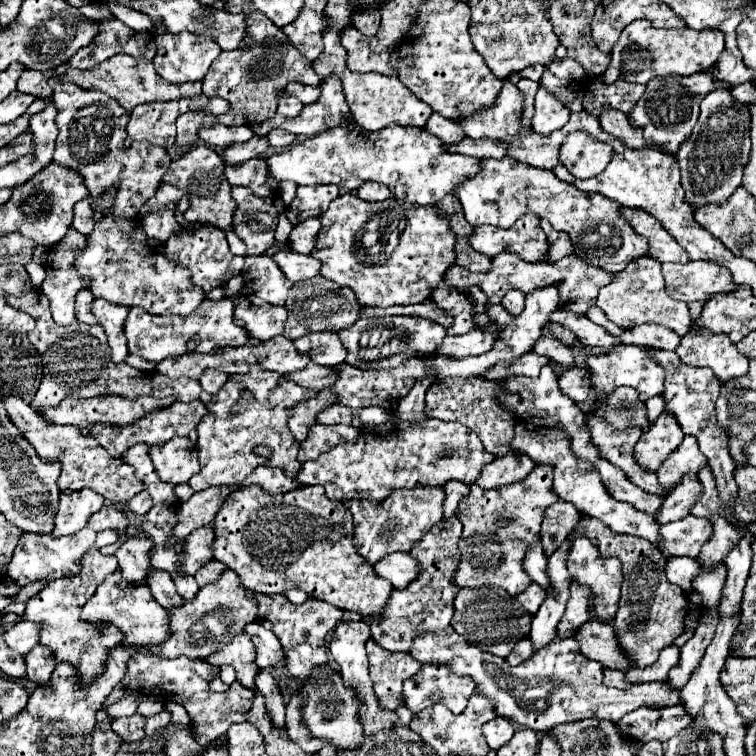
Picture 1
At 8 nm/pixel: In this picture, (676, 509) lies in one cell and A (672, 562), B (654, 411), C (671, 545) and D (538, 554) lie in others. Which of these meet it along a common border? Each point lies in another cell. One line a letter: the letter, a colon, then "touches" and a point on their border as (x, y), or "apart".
A: apart
B: apart
C: touches (675, 520)
D: apart

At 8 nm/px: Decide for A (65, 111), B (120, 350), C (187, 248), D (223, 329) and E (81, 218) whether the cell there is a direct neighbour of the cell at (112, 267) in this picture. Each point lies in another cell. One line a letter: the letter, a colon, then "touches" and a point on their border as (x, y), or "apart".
A: touches (118, 216)
B: touches (113, 302)
C: touches (182, 267)
D: touches (166, 314)
E: touches (93, 227)

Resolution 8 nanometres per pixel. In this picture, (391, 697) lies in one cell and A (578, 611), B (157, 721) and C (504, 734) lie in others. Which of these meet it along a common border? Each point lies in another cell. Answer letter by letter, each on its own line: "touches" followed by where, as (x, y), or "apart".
A: apart
B: apart
C: apart

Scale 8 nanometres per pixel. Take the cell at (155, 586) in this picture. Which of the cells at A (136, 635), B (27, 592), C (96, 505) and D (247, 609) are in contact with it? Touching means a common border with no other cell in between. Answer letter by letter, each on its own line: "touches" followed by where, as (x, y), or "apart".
A: touches (155, 598)
B: apart
C: apart
D: touches (177, 606)

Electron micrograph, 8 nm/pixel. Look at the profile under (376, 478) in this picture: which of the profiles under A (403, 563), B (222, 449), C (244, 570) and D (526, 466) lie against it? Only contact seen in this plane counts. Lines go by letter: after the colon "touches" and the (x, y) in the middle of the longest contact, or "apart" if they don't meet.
A: apart
B: touches (298, 471)
C: touches (325, 492)
D: touches (483, 467)

